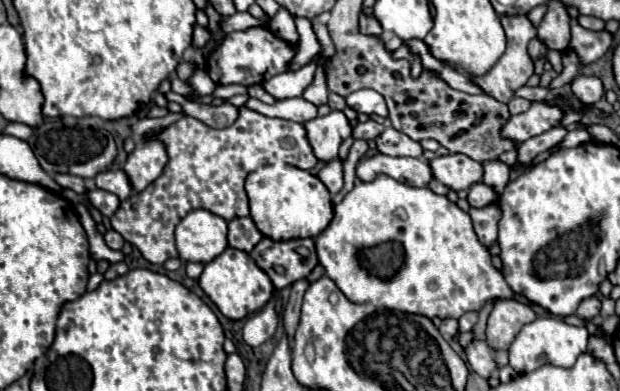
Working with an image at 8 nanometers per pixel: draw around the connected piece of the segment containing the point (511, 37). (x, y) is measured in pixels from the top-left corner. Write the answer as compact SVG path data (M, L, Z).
M501 16L501 24L507 39L505 54L497 60L497 64L483 76L473 76L469 74L471 82L477 84L485 94L497 98L499 102L509 102L513 98L513 92L521 86L527 84L529 76L533 74L533 58L527 52L527 44L531 38L537 36L537 28L527 16Z

